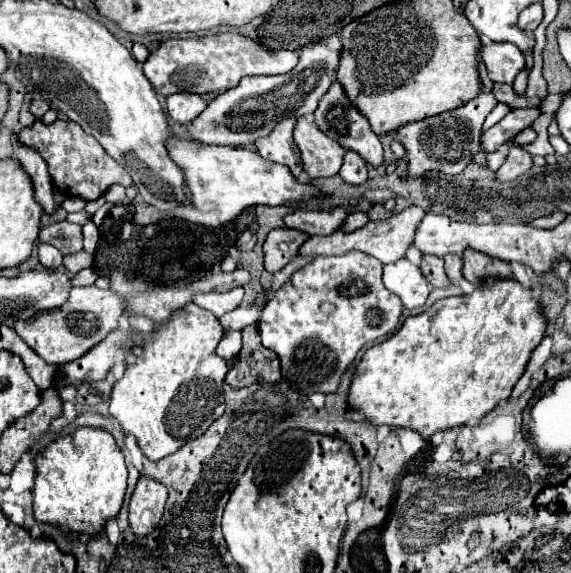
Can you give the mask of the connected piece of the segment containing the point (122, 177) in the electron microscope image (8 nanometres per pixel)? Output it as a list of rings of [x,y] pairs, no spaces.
[[[35,118],[33,126],[21,128],[17,132],[17,138],[19,142],[23,142],[29,148],[35,148],[43,156],[43,160],[47,162],[53,186],[67,196],[97,200],[99,196],[103,196],[103,192],[111,184],[131,186],[133,182],[127,170],[117,160],[113,160],[93,136],[85,134],[77,122],[55,120],[53,124],[43,124],[41,118]]]

